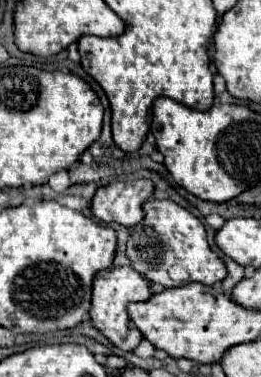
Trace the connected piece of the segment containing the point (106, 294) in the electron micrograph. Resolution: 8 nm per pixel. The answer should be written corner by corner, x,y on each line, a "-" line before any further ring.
131,265
103,269
93,279
93,303
89,311
91,321
113,345
117,345
123,351
133,351
141,343
143,335
139,333
139,329
135,329
135,325
131,325
131,319
127,317
127,305
133,301
147,301
149,297
149,281
141,273
131,269

